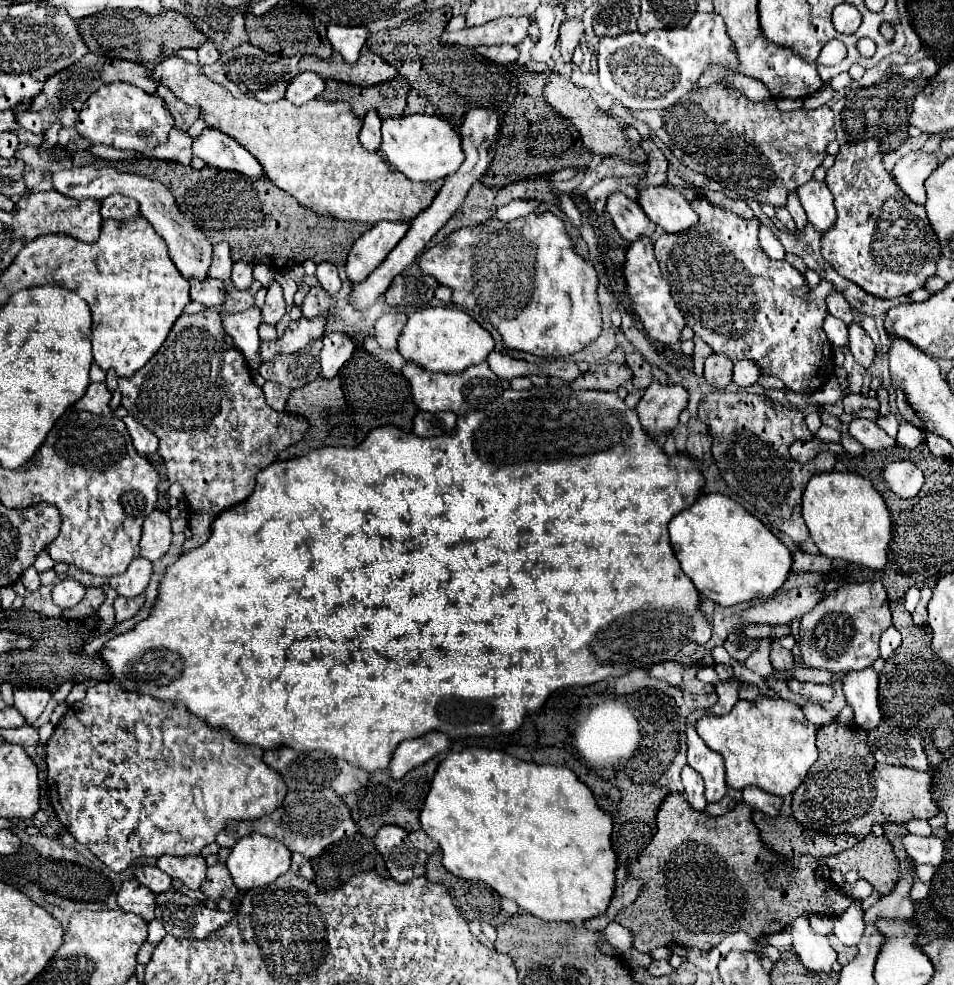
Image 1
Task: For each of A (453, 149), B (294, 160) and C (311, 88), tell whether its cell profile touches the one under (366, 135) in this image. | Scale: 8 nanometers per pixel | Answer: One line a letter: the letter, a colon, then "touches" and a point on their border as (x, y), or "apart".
A: touches (381, 135)
B: touches (360, 142)
C: apart

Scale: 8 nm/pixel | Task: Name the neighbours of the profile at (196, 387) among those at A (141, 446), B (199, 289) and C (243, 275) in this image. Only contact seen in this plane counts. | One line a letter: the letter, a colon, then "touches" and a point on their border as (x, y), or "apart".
A: touches (147, 428)
B: touches (223, 291)
C: touches (234, 282)

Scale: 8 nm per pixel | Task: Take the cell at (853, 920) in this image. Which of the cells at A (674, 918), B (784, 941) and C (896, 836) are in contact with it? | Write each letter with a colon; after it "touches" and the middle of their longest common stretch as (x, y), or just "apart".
A: touches (846, 910)
B: apart
C: apart

